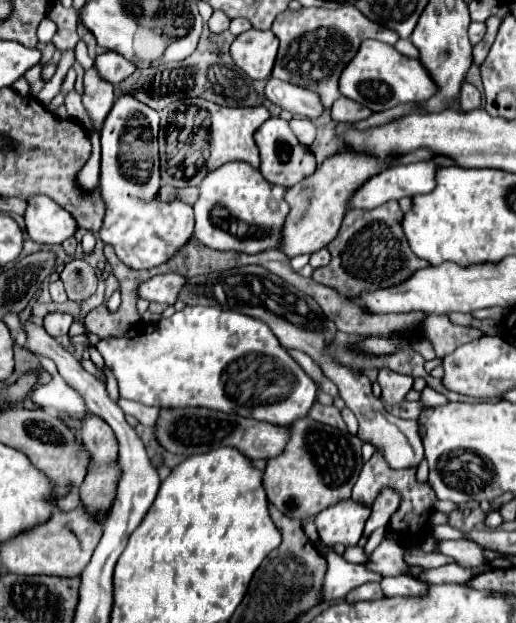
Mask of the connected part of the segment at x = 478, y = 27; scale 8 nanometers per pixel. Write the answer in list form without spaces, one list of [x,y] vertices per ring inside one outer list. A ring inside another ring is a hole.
[[[471,22],[471,26],[469,26],[469,40],[471,40],[471,44],[473,46],[479,44],[483,40],[483,36],[485,36],[485,24],[483,22]]]

